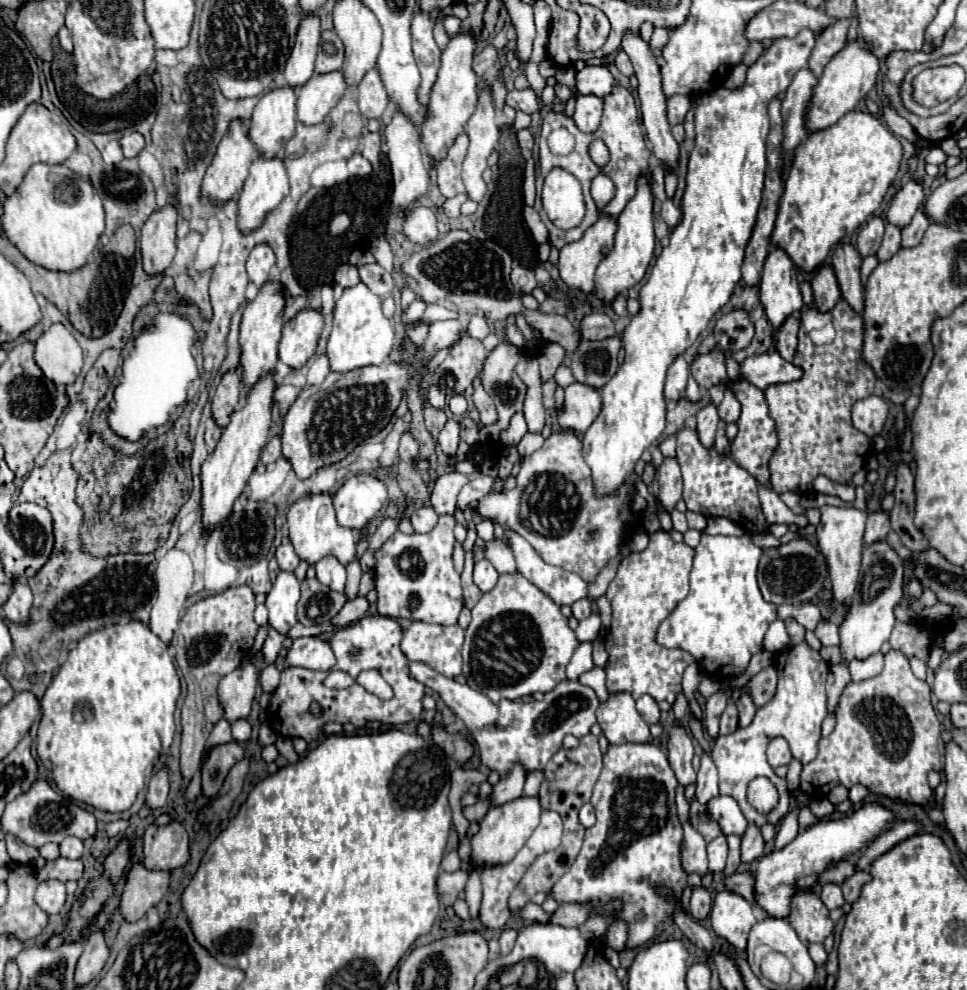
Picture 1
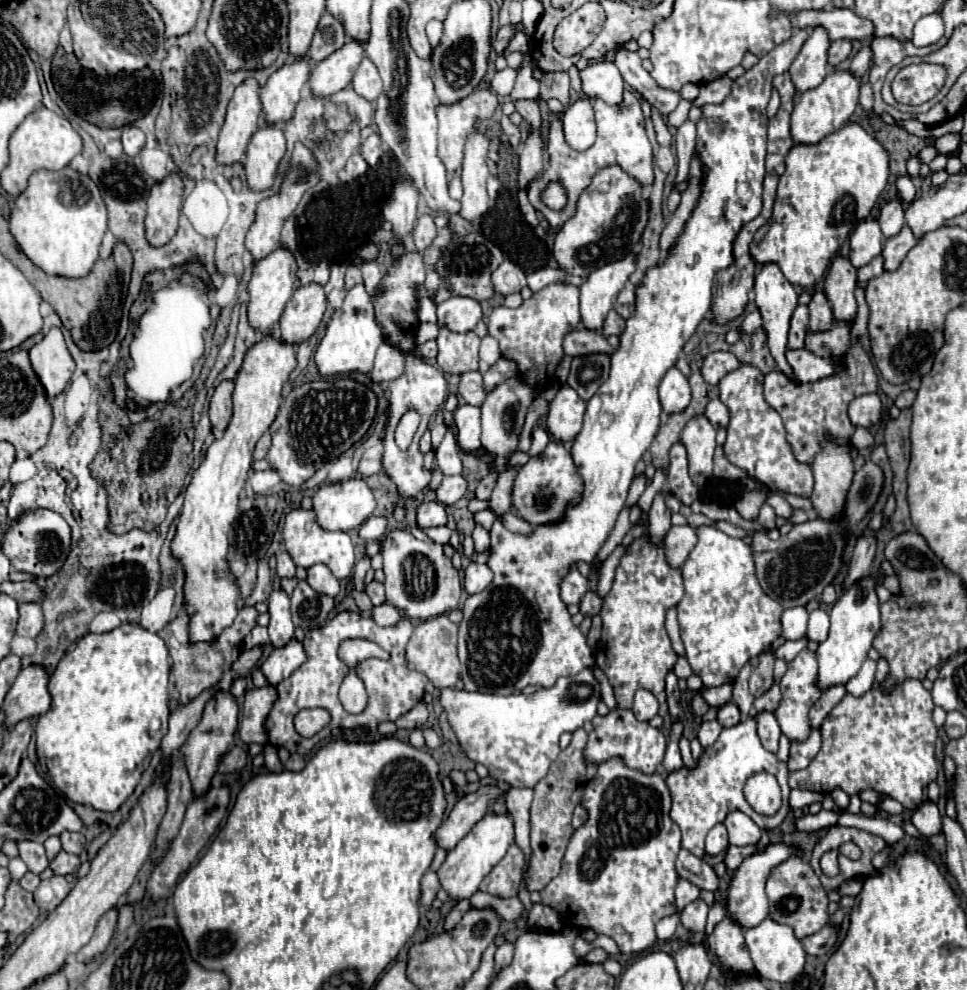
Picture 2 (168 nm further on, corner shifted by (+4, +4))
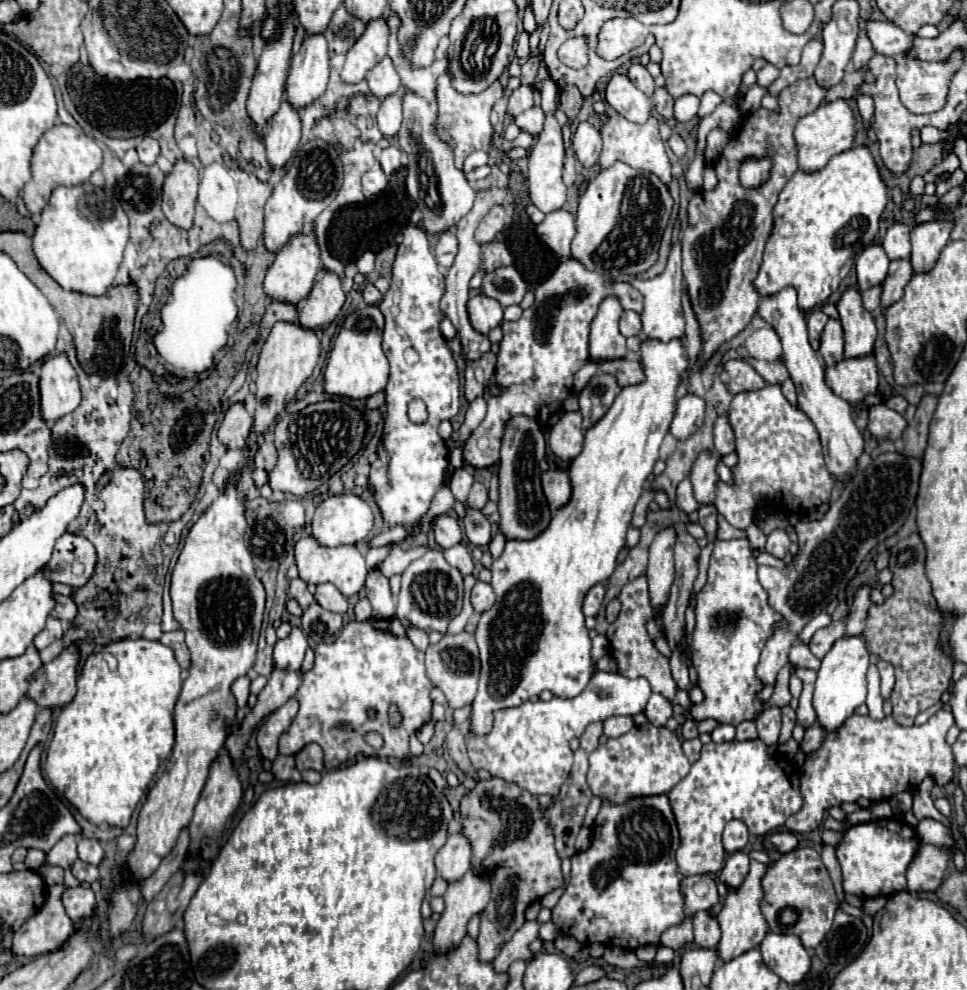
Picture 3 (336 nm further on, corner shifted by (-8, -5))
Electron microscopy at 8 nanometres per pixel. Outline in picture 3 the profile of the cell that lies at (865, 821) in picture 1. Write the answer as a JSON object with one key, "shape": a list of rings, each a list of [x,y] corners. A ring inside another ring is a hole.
{"shape":[[[752,860],[750,862],[750,874],[746,876],[746,880],[742,882],[740,888],[728,892],[728,898],[722,906],[722,912],[716,916],[720,930],[722,930],[722,938],[716,946],[716,954],[722,962],[730,962],[730,958],[738,958],[738,954],[744,954],[746,950],[758,948],[762,938],[768,934],[768,924],[760,912],[760,900],[762,900],[760,880],[762,880],[764,872],[766,872],[766,866]]]}

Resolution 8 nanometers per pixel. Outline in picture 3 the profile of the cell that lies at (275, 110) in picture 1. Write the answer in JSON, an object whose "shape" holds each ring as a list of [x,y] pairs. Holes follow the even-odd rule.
{"shape":[[[308,34],[300,50],[292,56],[286,80],[286,100],[296,108],[306,108],[324,94],[328,84],[328,44],[324,34]]]}

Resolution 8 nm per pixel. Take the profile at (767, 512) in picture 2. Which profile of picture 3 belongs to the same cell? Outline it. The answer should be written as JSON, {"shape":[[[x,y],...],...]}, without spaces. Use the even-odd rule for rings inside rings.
{"shape":[[[774,530],[770,536],[768,536],[768,542],[766,542],[766,552],[774,558],[784,558],[786,552],[788,552],[788,546],[790,546],[790,538],[784,530]]]}

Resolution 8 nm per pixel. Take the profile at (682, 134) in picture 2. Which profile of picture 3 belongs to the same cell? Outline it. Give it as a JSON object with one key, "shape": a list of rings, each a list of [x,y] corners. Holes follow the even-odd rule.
{"shape":[[[680,244],[672,246],[666,270],[650,280],[632,280],[634,288],[638,288],[644,296],[644,312],[642,312],[642,332],[648,338],[658,338],[660,342],[670,342],[670,338],[684,338],[686,318],[682,310],[682,270],[680,270]]]}

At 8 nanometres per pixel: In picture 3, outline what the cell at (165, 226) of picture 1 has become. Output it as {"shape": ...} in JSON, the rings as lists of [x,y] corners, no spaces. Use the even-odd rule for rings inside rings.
{"shape":[[[176,160],[164,180],[162,210],[166,218],[180,228],[190,228],[198,194],[198,170],[188,160]]]}

